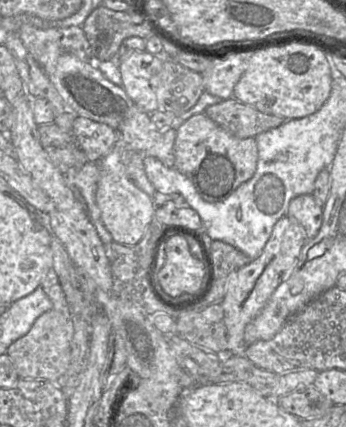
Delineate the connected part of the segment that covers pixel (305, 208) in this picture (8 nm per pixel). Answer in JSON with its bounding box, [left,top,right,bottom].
[285,194,323,239]

